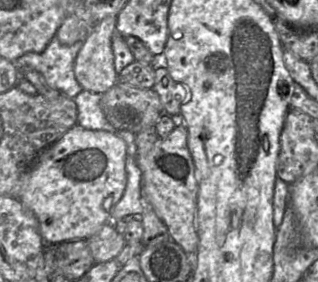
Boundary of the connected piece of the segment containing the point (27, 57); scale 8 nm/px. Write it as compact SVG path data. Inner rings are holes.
M55 35L42 53L28 52L16 61L18 82L23 78L24 68L33 68L44 76L50 87L74 99L83 91L74 74L75 59L83 43L62 45Z

